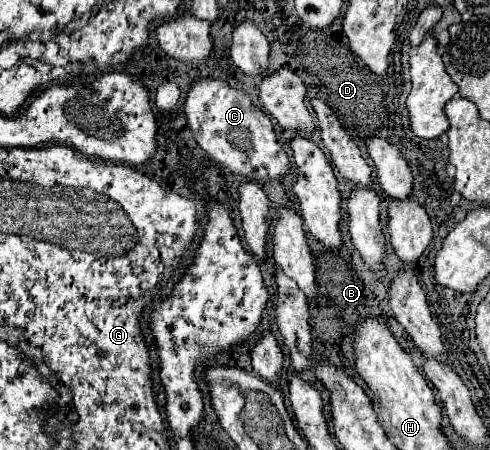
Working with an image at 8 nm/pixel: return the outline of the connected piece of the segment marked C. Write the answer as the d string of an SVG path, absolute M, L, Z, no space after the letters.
M197 79L191 83L183 103L187 123L199 147L211 155L213 161L229 167L245 179L281 179L289 171L289 159L277 141L269 115L253 105L243 89L233 89L221 79Z

